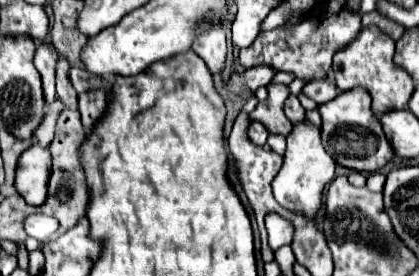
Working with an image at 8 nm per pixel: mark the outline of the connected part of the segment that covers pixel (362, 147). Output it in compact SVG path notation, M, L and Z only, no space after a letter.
M362 88L340 92L334 100L320 106L320 114L324 148L338 164L358 172L376 172L392 160L394 152L380 128L380 120L370 112L370 94L362 92Z

